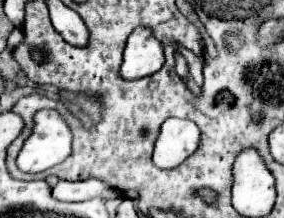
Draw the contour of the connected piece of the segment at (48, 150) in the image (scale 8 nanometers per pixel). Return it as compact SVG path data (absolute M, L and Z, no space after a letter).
M40 109L34 115L32 135L24 141L18 167L40 173L62 163L72 153L72 131L56 109Z

